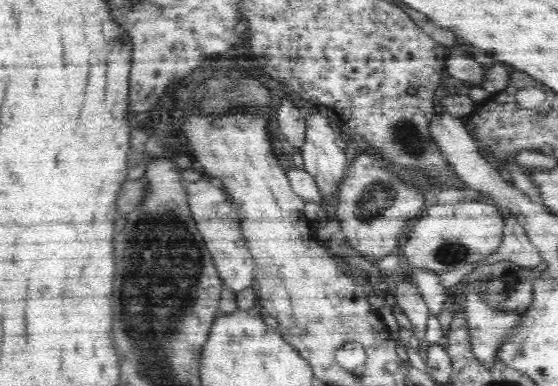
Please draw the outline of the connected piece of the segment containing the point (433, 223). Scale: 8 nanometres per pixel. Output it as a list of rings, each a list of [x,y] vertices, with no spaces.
[[[455,202],[445,206],[431,206],[427,214],[413,226],[407,244],[401,245],[402,262],[408,267],[434,273],[459,270],[459,266],[477,264],[497,252],[503,238],[503,217],[494,203]]]

